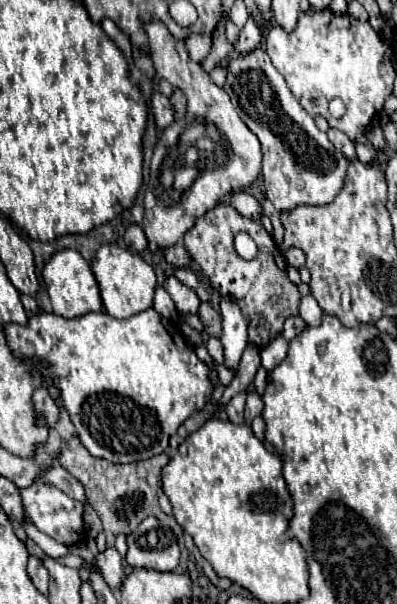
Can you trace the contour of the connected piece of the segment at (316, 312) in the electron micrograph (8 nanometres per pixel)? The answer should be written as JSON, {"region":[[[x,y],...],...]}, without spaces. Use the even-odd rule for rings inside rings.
{"region":[[[307,296],[301,300],[301,306],[299,306],[299,316],[309,324],[309,326],[317,326],[321,322],[321,316],[323,316],[323,310],[319,308],[317,300],[313,296]]]}

